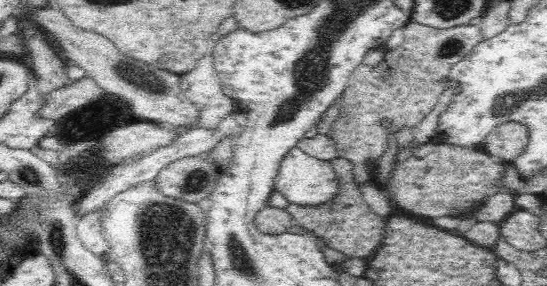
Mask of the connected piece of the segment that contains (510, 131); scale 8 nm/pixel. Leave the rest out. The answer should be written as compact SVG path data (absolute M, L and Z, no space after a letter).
M518 123L497 127L484 136L484 145L480 145L479 149L497 161L513 163L527 146L527 129Z

